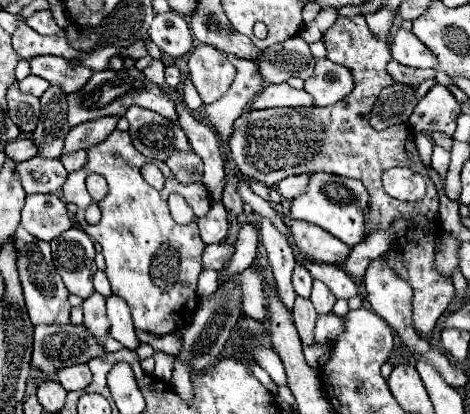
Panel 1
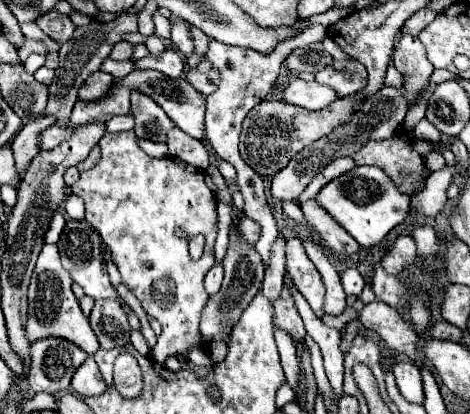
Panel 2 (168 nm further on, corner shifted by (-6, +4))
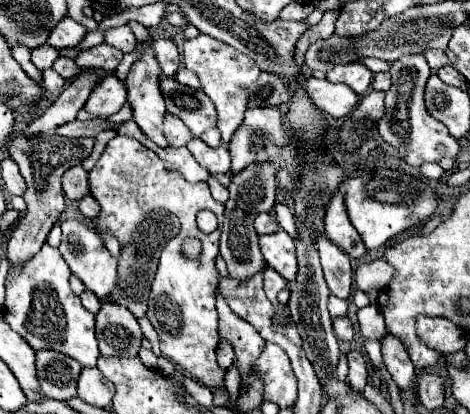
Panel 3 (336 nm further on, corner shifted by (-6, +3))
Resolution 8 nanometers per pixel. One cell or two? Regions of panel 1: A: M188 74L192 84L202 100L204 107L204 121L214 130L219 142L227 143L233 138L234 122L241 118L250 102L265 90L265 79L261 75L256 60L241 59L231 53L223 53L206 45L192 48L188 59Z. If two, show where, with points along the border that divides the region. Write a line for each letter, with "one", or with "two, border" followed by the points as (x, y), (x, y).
A: two, border (222, 54), (235, 69), (234, 77), (229, 87), (221, 96), (206, 104)

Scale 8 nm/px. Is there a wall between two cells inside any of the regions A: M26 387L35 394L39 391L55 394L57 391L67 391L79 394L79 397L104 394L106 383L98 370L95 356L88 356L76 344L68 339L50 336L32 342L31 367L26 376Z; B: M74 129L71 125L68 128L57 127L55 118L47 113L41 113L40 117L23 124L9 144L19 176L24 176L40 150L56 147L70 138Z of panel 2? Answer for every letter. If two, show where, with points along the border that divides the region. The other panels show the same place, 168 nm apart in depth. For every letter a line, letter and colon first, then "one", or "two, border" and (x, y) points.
A: two, border (89, 356), (73, 372), (68, 385), (70, 388)
B: two, border (54, 125), (51, 124), (39, 134), (38, 146), (41, 149)

